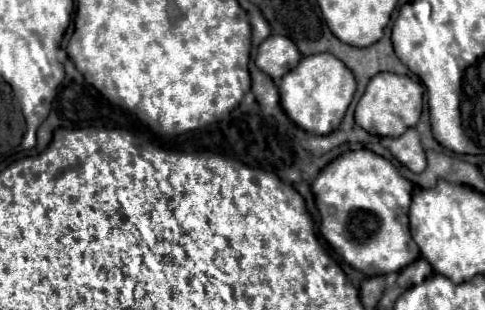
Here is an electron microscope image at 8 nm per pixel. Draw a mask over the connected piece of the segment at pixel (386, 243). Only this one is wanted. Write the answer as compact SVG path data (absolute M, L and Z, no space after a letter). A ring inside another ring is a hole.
M369 149L345 151L327 167L321 169L317 179L311 183L311 189L315 193L315 203L321 213L321 225L319 225L321 235L351 267L363 271L369 277L375 277L401 271L419 257L419 249L409 233L409 219L407 219L413 183L401 177L395 165L385 157Z

